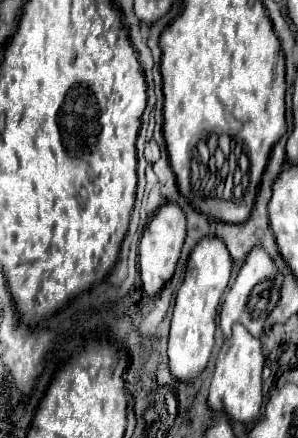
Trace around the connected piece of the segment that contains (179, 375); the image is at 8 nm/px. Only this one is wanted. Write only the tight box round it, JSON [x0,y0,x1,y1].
[169,236,233,380]

